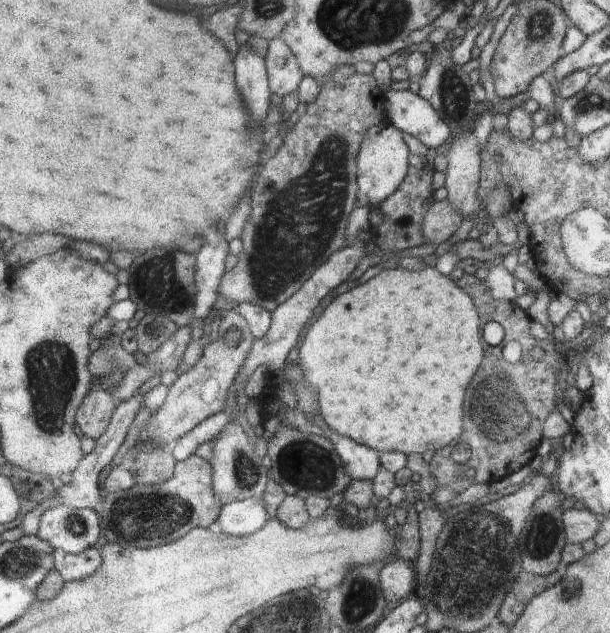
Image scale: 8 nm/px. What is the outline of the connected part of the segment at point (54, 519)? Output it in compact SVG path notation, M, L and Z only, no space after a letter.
M68 504L52 507L44 513L40 539L52 543L57 551L82 553L94 547L103 534L99 510L72 507Z

